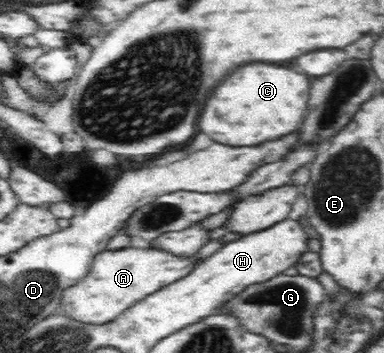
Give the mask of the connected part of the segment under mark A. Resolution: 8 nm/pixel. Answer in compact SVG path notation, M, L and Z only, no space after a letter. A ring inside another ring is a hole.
M128 247L100 252L94 256L88 273L62 292L60 313L82 325L108 326L149 295L186 277L193 268L192 259L175 258L152 248Z

